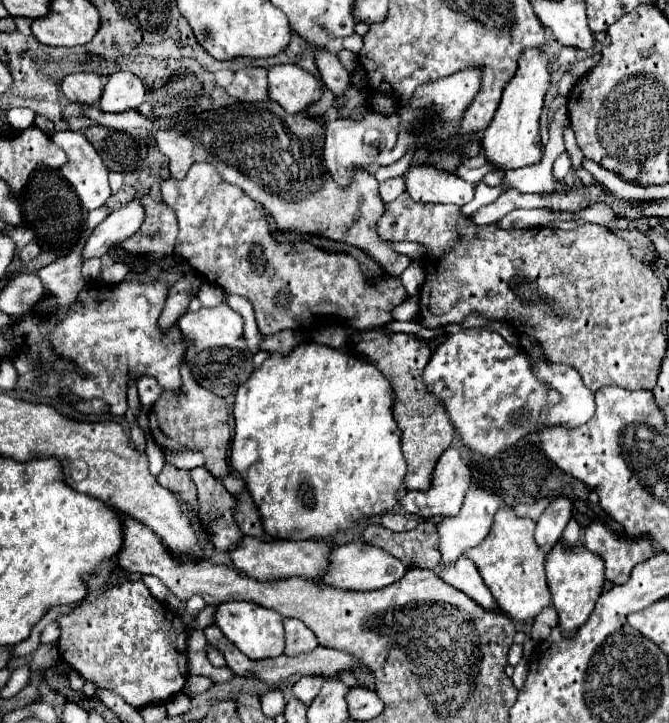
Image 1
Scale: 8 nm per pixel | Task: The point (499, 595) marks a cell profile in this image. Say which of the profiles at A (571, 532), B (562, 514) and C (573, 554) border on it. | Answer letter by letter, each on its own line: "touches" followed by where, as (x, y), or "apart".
A: apart
B: touches (537, 541)
C: touches (546, 580)

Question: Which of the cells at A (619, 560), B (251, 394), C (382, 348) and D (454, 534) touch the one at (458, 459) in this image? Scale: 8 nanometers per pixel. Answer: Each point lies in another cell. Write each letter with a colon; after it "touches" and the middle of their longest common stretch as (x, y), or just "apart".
A: apart
B: touches (399, 497)
C: touches (432, 473)
D: touches (462, 503)

